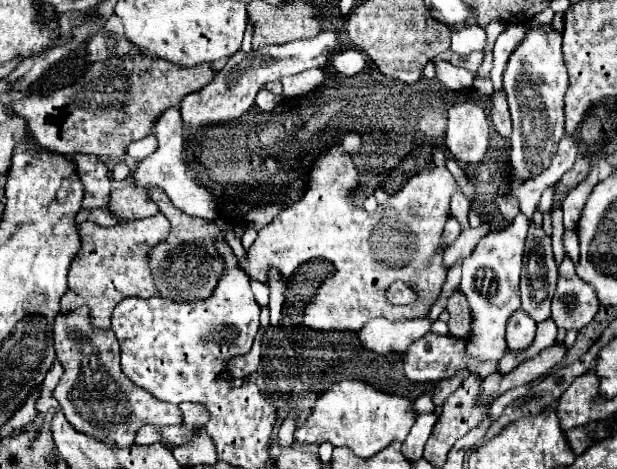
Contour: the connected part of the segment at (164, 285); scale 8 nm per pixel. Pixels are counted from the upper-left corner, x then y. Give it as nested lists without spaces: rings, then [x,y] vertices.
[[[152,188],[150,198],[160,206],[160,212],[170,220],[170,236],[166,244],[160,244],[152,250],[150,266],[154,270],[156,278],[156,290],[160,296],[168,296],[174,300],[196,300],[212,294],[212,288],[216,286],[218,274],[220,274],[220,256],[212,244],[216,236],[216,224],[208,222],[204,218],[194,218],[184,212],[180,212],[166,192],[160,192],[160,188]]]

